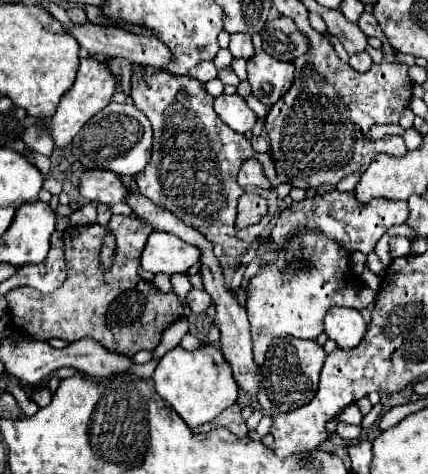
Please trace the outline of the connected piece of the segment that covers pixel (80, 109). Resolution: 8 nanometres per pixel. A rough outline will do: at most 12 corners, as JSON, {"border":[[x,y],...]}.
{"border":[[92,56],[56,114],[42,120],[66,148],[112,100],[120,78]]}

